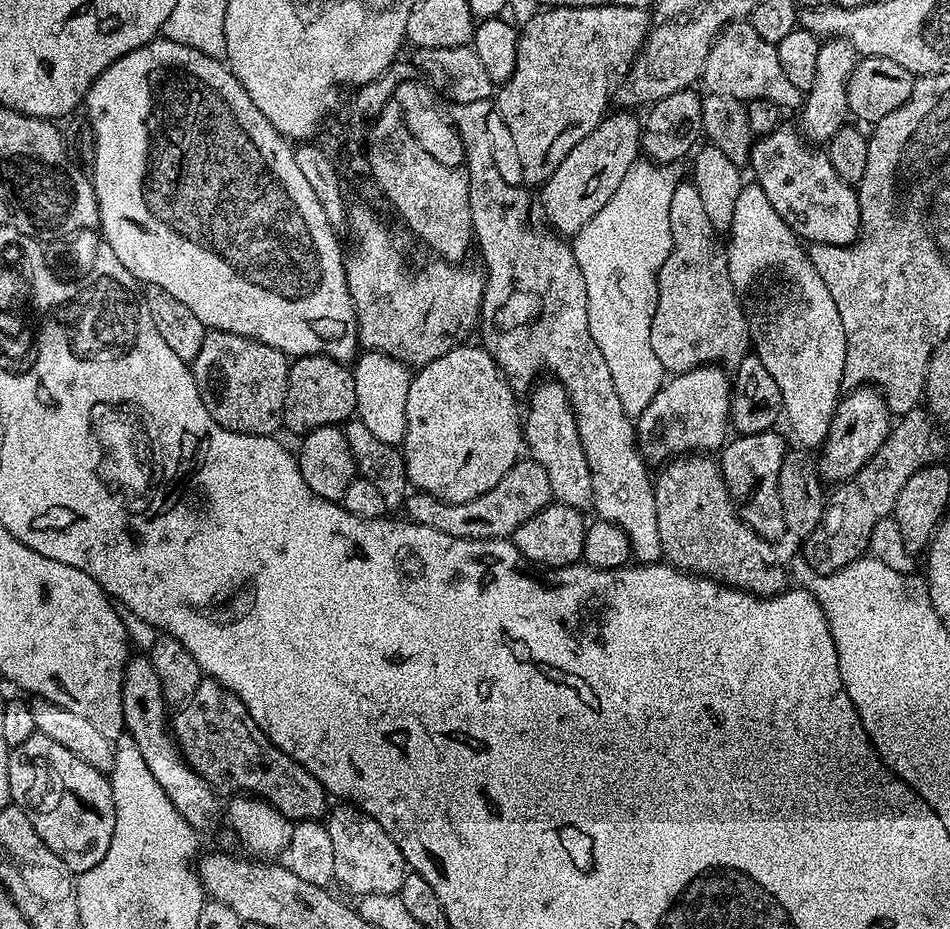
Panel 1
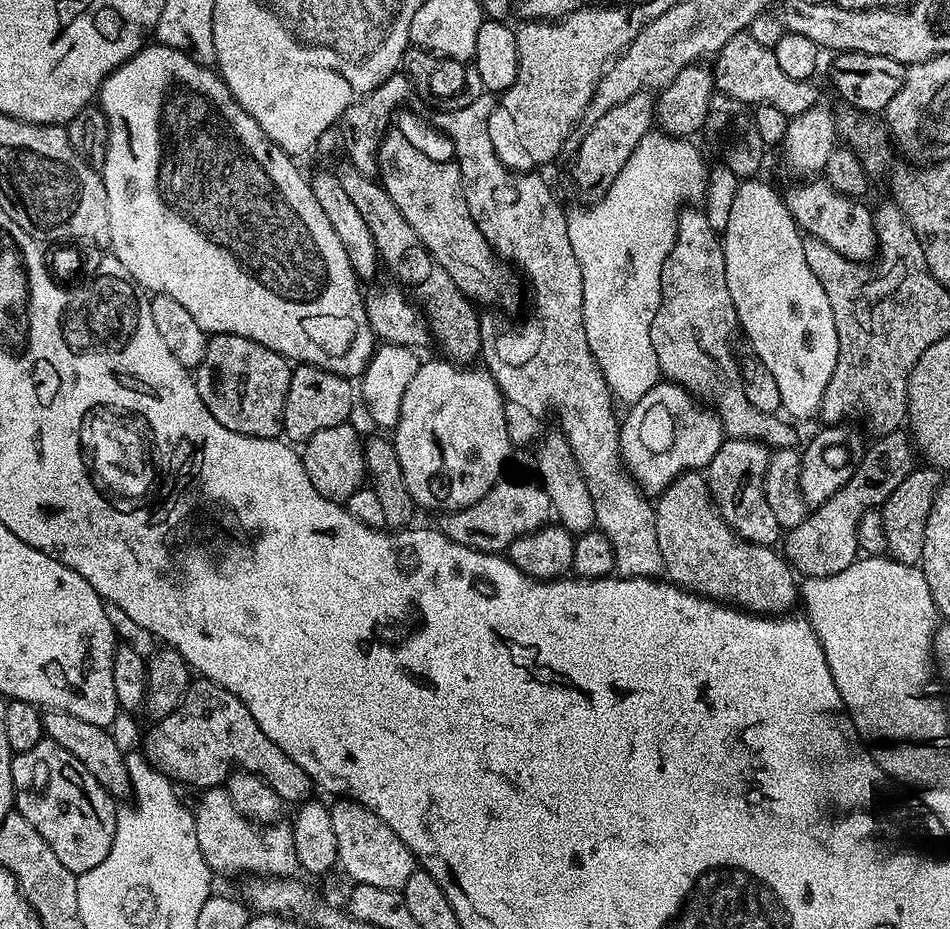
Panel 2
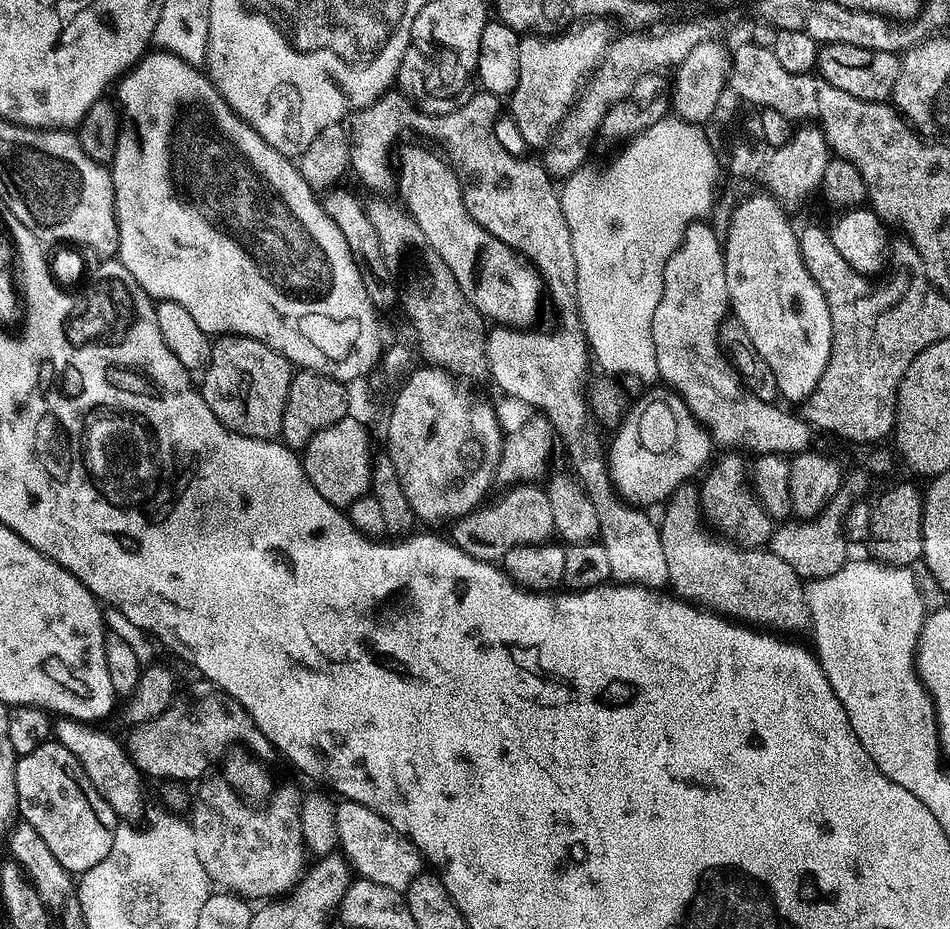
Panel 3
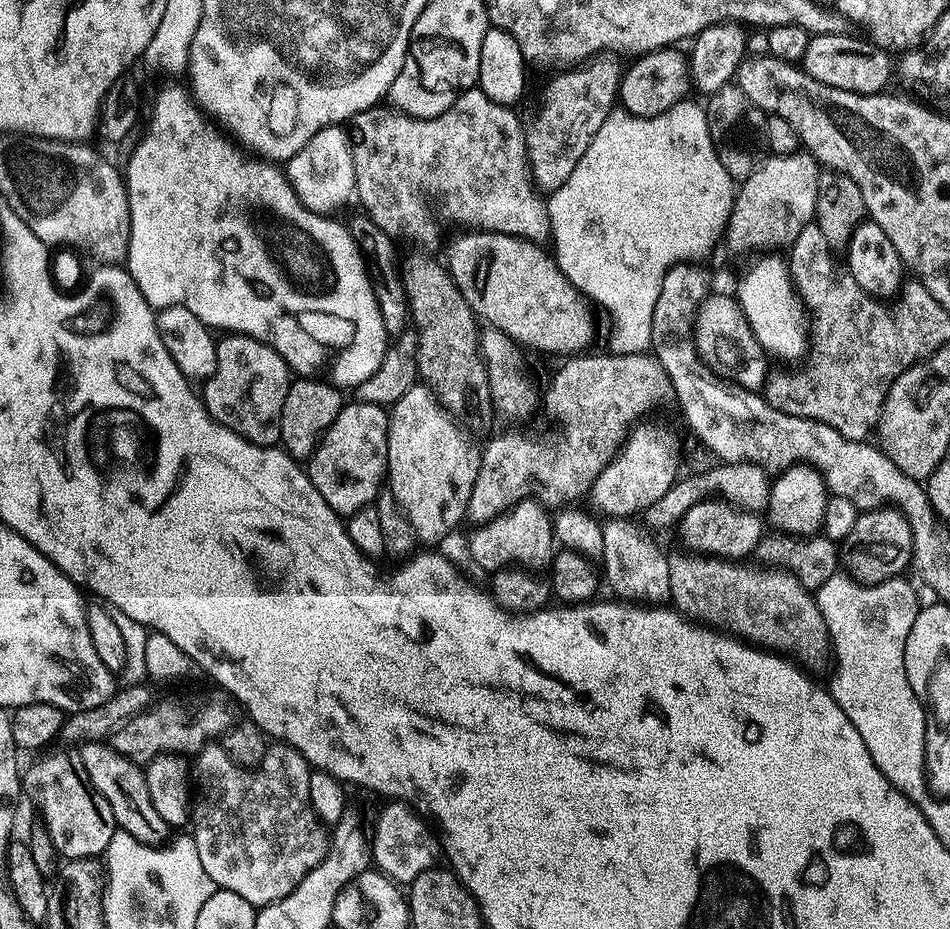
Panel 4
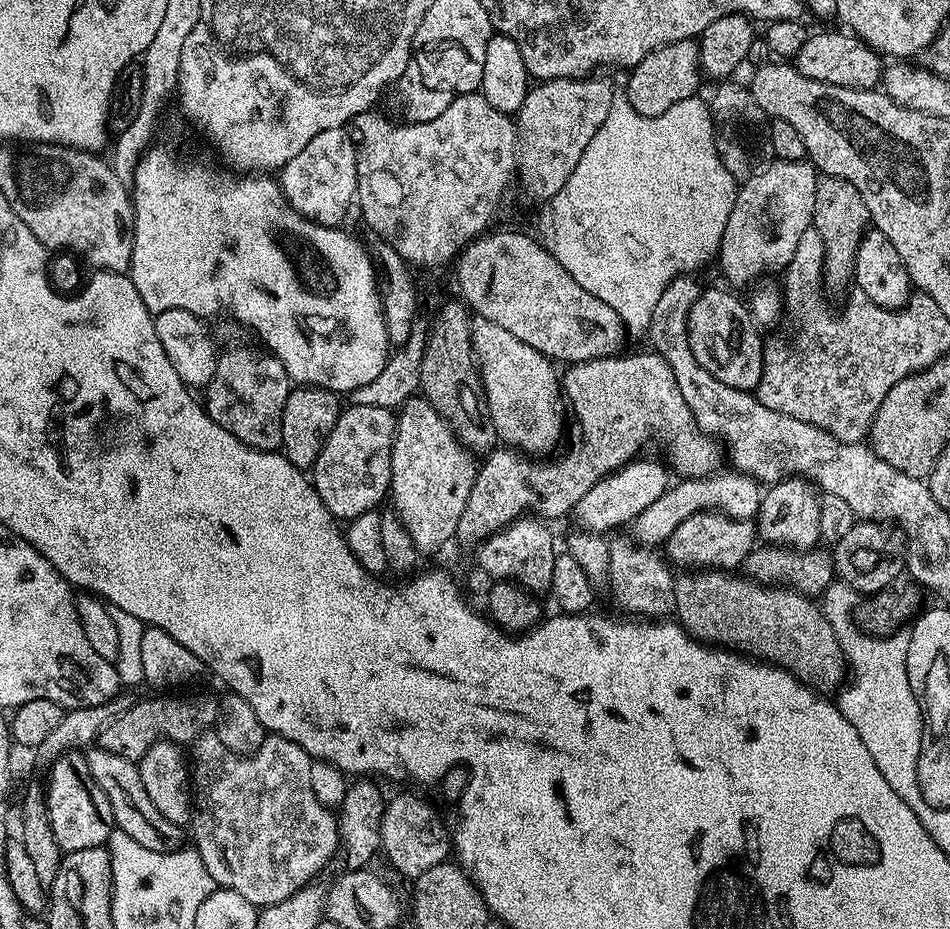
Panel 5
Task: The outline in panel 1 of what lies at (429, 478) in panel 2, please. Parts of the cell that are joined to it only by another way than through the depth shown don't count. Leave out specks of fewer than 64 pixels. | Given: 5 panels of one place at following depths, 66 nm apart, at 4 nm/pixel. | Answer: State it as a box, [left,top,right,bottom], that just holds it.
[402,346,522,504]

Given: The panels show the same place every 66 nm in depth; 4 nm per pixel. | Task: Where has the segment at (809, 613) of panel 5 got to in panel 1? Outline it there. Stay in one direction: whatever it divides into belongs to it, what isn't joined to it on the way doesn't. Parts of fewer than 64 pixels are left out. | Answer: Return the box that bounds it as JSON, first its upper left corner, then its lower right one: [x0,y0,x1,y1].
[654,454,786,596]

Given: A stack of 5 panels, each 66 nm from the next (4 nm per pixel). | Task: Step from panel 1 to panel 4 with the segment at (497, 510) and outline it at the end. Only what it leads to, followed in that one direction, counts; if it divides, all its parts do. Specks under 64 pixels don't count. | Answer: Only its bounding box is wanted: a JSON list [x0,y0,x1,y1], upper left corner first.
[468,498,554,570]

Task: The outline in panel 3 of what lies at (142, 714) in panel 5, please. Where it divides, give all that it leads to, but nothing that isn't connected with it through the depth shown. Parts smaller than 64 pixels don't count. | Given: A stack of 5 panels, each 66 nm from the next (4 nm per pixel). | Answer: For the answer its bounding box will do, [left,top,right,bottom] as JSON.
[126,682,273,782]

